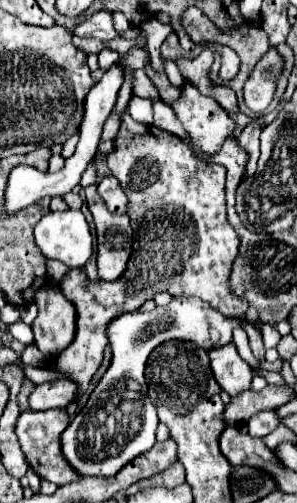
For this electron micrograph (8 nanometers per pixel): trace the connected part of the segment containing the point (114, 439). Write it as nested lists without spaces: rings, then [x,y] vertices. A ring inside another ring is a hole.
[[[173,298],[169,306],[161,308],[157,306],[151,312],[129,312],[119,316],[115,322],[111,322],[109,328],[109,344],[113,348],[113,360],[101,382],[91,392],[87,404],[83,410],[73,418],[73,422],[63,432],[63,454],[71,466],[81,476],[113,476],[117,474],[127,462],[131,462],[135,456],[147,452],[155,444],[155,430],[159,424],[155,406],[149,402],[147,396],[147,382],[145,382],[145,362],[151,354],[151,350],[167,340],[189,340],[205,350],[213,350],[217,346],[231,342],[233,328],[241,328],[243,322],[239,318],[225,318],[221,312],[215,312],[209,304],[203,304],[199,298]]]

